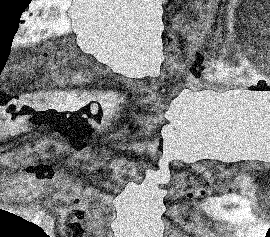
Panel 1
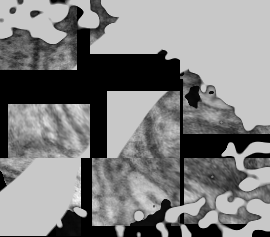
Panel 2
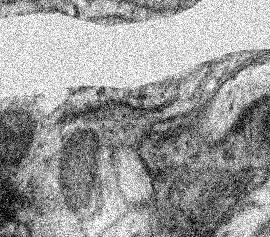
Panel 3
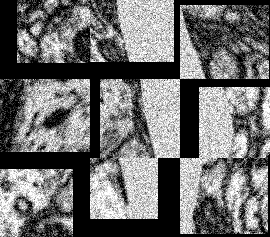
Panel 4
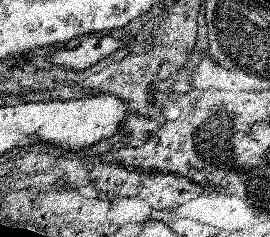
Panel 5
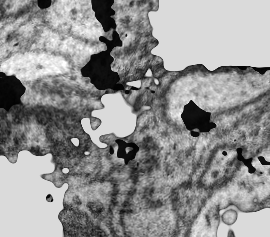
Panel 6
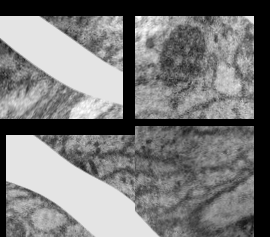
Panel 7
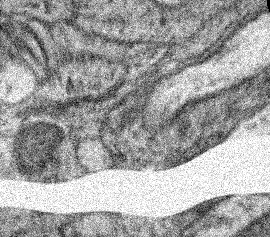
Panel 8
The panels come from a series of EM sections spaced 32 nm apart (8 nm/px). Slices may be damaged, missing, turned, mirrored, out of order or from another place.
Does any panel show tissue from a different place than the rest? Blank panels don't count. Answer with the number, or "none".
4

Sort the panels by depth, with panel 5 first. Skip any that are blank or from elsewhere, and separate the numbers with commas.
5, 6, 1, 2, 8, 3, 7

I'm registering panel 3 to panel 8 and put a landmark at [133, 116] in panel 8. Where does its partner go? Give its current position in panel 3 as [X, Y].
[177, 133]

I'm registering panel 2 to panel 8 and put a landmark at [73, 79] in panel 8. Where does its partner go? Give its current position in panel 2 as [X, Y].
[133, 152]

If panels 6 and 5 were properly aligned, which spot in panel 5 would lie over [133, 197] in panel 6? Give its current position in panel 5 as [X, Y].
[177, 60]

